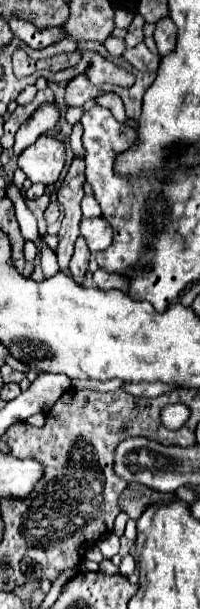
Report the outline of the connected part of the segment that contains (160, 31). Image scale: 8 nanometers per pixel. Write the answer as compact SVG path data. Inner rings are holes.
M170 18L156 24L154 40L156 40L160 56L166 56L166 54L174 52L174 48L176 48L176 26L174 26L174 22Z

